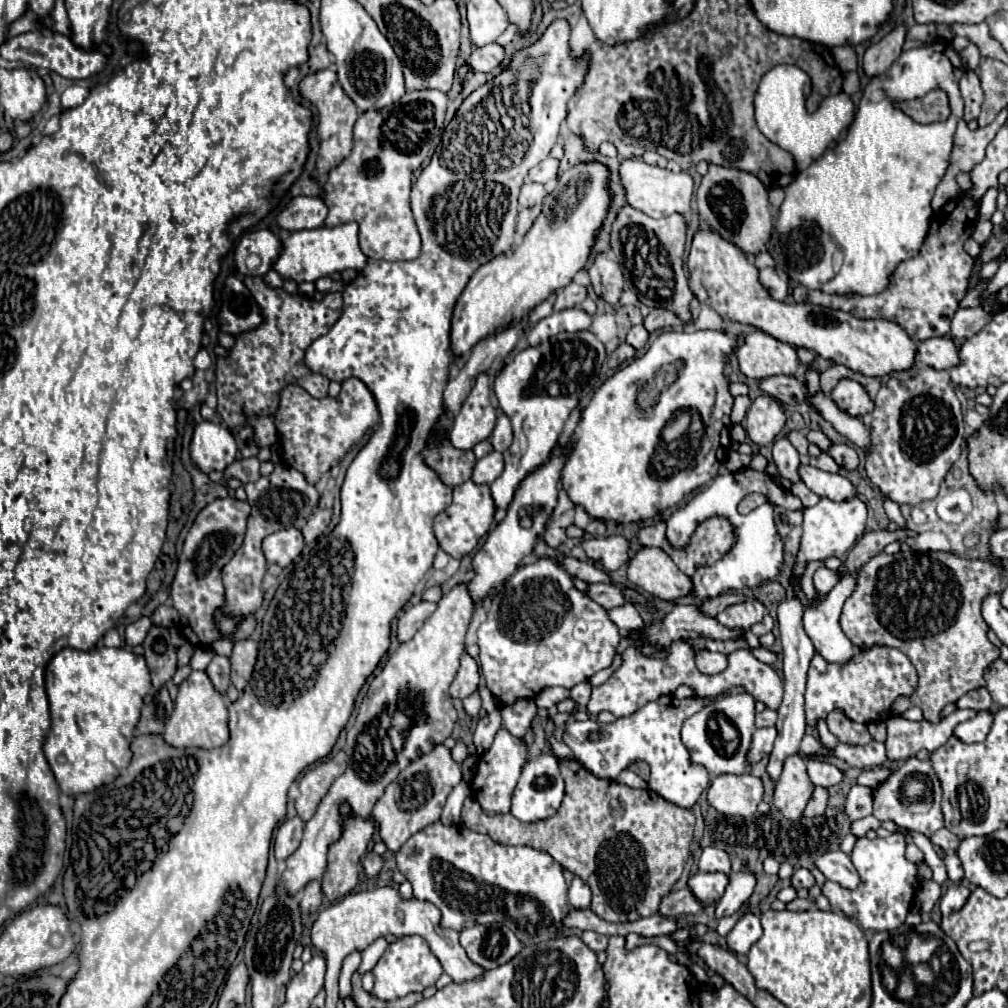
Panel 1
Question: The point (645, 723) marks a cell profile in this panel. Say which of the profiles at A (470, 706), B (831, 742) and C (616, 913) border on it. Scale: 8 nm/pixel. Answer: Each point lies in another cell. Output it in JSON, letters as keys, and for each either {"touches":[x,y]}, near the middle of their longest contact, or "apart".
{"A":"apart","B":"apart","C":{"touches":[669,801]}}

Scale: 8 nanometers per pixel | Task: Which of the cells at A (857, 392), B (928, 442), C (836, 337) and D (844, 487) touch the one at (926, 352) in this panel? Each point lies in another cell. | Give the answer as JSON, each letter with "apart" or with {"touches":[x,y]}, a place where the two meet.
{"A":"apart","B":{"touches":[935,368]},"C":{"touches":[915,353]},"D":"apart"}

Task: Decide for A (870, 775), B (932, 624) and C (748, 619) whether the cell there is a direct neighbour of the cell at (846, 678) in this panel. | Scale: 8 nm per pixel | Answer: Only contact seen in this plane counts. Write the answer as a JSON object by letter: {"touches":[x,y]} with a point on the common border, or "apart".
{"A":"apart","B":{"touches":[905,655]},"C":"apart"}

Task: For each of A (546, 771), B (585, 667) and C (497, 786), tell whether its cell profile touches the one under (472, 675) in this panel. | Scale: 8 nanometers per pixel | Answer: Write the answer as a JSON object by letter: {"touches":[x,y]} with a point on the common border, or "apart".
{"A":"apart","B":{"touches":[479,670]},"C":"apart"}

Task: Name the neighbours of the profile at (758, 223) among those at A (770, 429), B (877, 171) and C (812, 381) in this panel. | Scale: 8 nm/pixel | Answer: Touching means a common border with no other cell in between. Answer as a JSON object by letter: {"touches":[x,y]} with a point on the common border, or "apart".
{"A":"apart","B":{"touches":[771,235]},"C":"apart"}

